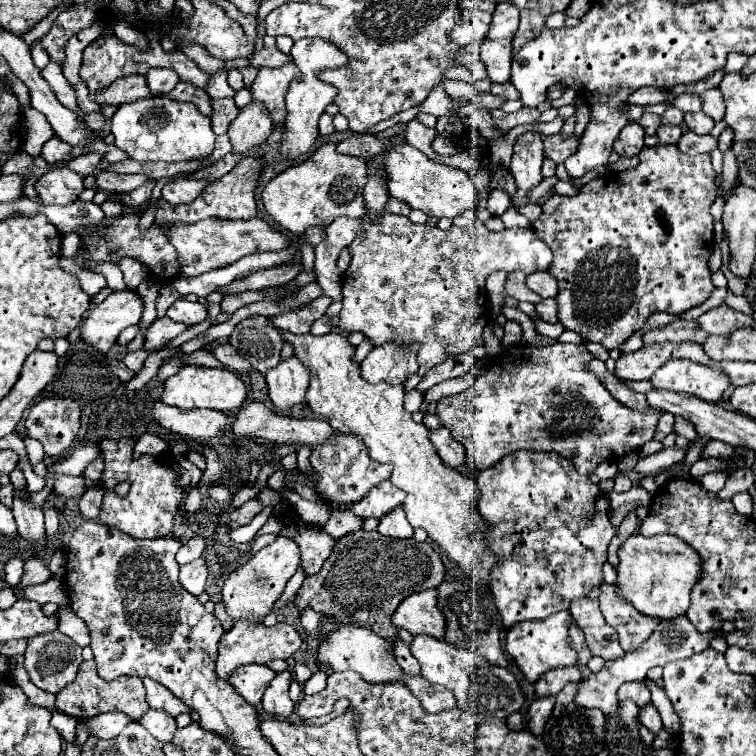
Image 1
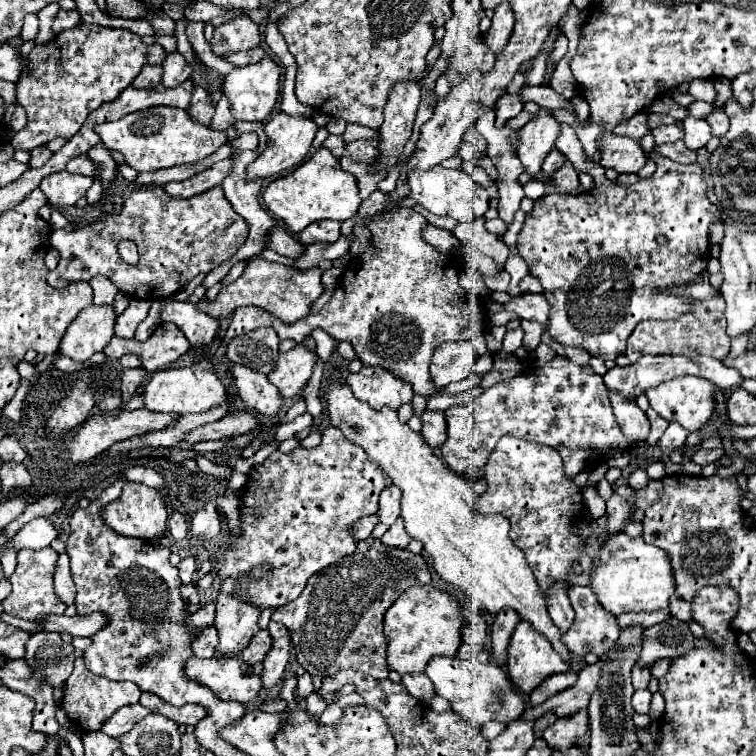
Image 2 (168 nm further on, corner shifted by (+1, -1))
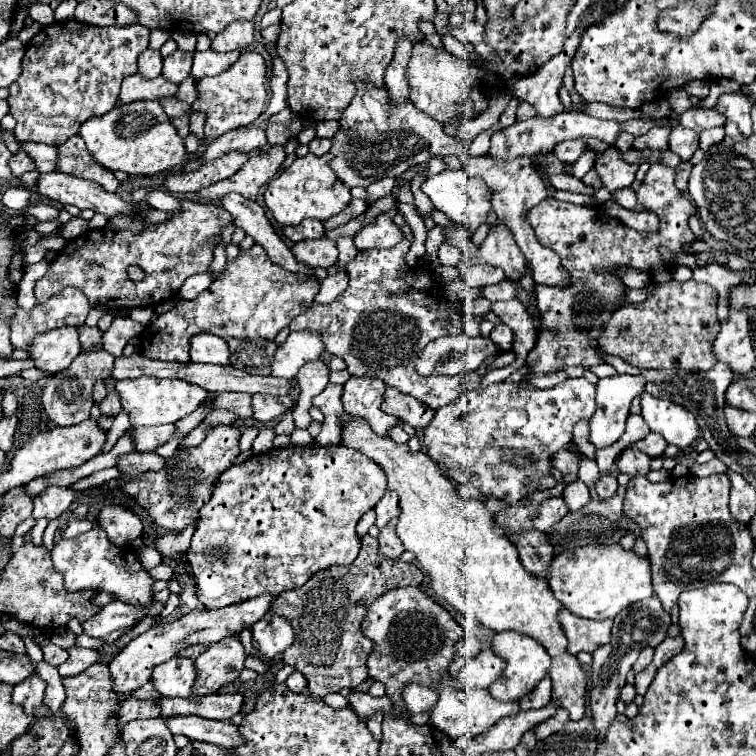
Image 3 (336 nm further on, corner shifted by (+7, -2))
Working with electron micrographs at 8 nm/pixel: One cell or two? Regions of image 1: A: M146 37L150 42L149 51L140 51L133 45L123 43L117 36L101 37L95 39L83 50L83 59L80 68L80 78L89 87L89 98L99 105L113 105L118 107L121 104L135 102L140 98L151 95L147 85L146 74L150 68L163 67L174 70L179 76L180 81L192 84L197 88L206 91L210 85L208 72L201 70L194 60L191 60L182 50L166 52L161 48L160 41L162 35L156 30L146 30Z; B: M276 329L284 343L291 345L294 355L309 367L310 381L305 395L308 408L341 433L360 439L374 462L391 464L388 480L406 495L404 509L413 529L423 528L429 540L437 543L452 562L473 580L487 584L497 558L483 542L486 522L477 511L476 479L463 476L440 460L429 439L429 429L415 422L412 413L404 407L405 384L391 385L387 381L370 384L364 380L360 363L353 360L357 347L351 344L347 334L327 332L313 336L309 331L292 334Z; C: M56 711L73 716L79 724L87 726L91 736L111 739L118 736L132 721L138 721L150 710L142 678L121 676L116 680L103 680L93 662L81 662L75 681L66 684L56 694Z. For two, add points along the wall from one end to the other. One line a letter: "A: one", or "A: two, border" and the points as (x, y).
A: two, border (145, 75), (138, 73), (123, 75), (104, 87), (90, 92)
B: one
C: two, border (77, 720), (85, 719), (104, 711), (114, 710), (123, 713), (131, 721)

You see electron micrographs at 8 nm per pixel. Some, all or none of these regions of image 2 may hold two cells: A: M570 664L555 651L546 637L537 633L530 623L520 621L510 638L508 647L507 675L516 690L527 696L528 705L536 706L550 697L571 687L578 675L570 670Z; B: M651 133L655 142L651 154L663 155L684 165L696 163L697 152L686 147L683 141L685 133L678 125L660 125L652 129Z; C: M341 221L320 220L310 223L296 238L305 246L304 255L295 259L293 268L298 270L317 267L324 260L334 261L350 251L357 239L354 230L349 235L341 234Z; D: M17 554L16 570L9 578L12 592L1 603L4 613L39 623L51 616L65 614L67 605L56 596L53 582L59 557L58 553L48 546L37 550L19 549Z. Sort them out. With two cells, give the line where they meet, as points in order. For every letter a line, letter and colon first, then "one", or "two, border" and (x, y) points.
A: two, border (569, 670), (551, 674), (527, 696)
B: two, border (682, 140), (668, 142), (655, 145)
C: two, border (341, 234), (336, 240), (319, 241), (305, 246)
D: one

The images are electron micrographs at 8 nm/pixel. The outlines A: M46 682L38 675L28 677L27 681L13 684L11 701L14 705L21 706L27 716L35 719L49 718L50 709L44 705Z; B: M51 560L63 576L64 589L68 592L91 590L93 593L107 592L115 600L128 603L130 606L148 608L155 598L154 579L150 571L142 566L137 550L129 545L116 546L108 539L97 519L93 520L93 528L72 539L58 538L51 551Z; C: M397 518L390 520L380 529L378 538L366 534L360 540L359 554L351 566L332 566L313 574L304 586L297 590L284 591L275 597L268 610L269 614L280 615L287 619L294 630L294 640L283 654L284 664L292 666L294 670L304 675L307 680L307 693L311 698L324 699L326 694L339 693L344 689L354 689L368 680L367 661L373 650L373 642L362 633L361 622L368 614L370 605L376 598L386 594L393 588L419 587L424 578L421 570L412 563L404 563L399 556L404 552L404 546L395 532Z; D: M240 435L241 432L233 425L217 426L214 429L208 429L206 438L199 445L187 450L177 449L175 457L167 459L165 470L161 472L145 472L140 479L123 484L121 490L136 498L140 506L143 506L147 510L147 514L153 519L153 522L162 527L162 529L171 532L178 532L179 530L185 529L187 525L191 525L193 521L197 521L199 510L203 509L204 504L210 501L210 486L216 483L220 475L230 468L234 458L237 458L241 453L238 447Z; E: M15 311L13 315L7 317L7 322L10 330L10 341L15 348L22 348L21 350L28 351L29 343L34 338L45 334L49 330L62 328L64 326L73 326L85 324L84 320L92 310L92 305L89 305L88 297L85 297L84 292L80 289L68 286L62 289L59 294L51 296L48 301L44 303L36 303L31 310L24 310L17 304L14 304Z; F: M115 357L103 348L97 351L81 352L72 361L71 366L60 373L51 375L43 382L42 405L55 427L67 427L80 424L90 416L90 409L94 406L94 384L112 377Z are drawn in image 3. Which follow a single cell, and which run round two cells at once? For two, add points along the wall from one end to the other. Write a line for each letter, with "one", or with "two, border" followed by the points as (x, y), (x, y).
A: one
B: one
C: two, border (377, 539), (378, 550), (381, 553), (386, 557), (398, 559)
D: one
E: one
F: one

